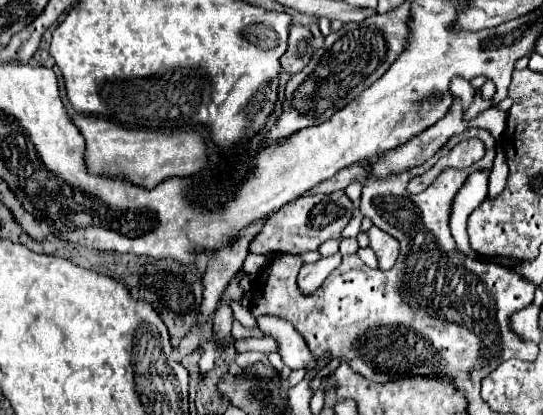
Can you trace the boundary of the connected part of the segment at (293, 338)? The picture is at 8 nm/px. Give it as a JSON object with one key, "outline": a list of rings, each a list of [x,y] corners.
{"outline":[[[259,317],[259,329],[273,337],[279,345],[279,355],[289,369],[305,369],[311,371],[317,367],[317,357],[305,345],[305,339],[289,325],[289,321],[281,321],[277,317]]]}

